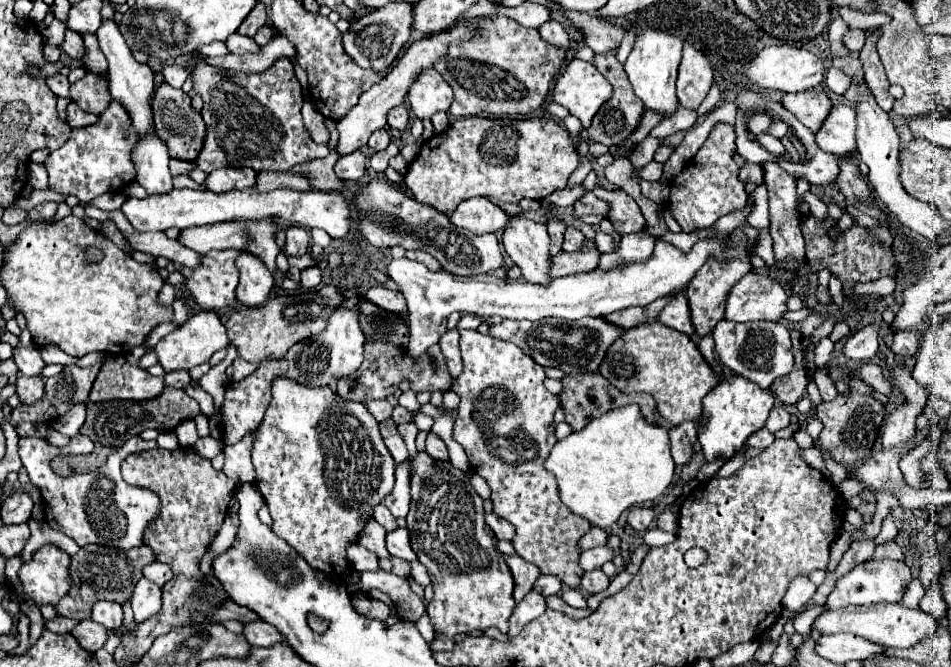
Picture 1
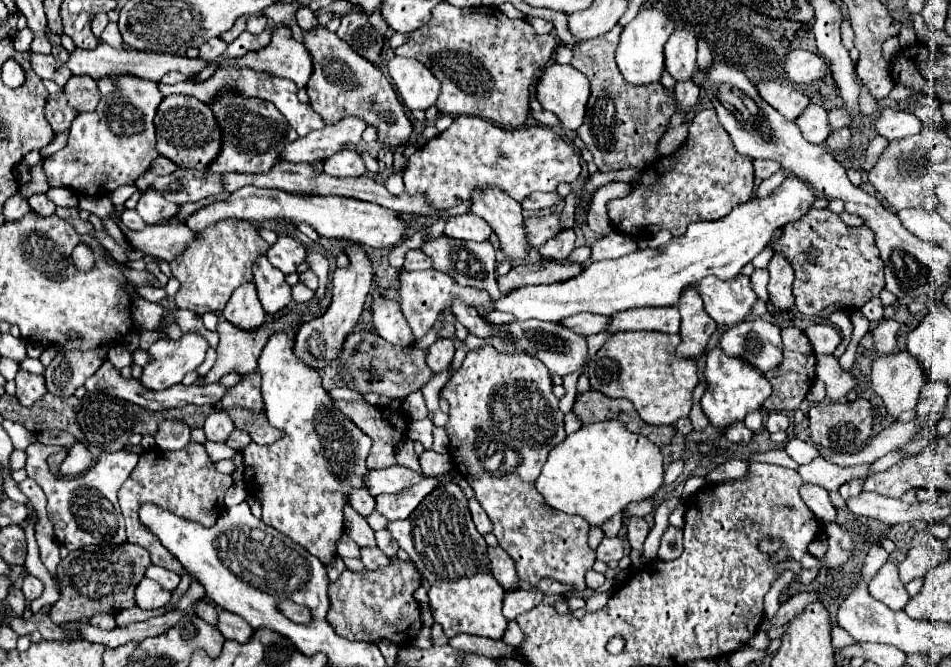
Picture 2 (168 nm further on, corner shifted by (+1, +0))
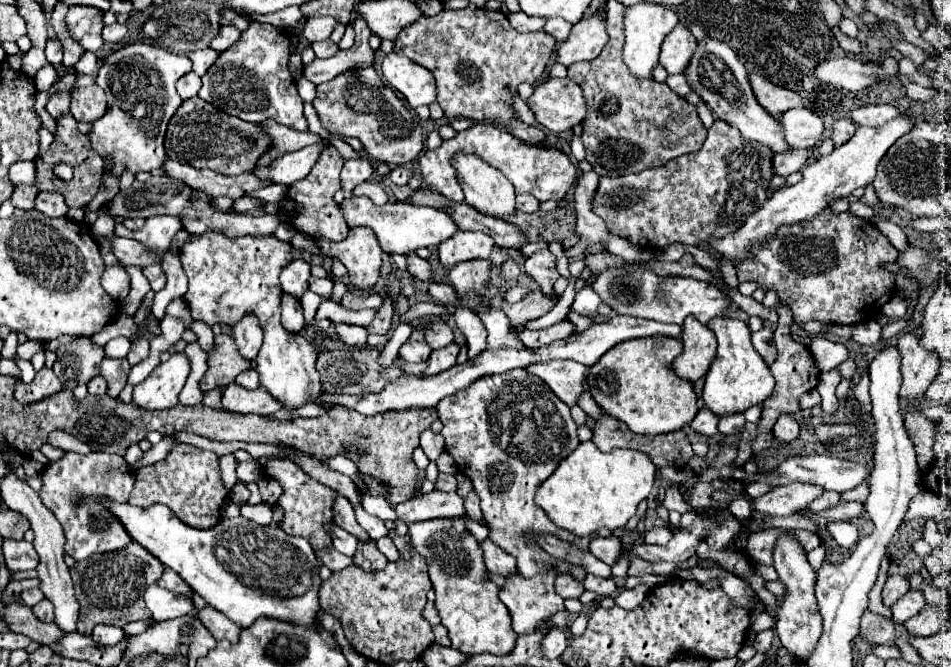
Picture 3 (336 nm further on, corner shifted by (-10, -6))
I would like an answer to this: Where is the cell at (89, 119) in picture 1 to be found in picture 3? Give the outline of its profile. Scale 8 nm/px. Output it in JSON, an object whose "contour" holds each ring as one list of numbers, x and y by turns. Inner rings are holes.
{"contour":[[57,91,49,97,47,101,47,111,53,119,57,119,61,113,69,111,69,93,67,91]]}

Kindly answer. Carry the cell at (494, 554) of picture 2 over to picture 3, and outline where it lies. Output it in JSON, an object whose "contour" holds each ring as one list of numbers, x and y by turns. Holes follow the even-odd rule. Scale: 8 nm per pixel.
{"contour":[[491,539,481,541,479,547,483,549,483,561,485,561,485,565,487,565,487,569,491,573,505,577,507,573,511,573,511,571,517,569,515,559,507,551,503,551,499,545,495,545]]}

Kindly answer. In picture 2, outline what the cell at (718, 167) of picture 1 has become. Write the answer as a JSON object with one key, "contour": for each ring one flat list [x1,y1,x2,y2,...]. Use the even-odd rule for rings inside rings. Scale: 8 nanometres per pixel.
{"contour":[[714,109,700,111,696,113,692,127,688,131,688,139,680,145,676,153,670,157,658,159,658,163,650,163,634,181,632,181,632,191,628,197,622,199,612,199,608,203,608,215,620,233,638,237,640,235,652,235,660,229,668,229,672,235,684,235,686,227,696,221,714,221,732,211,732,207,746,203,752,197,754,189,754,169,752,161,746,157,740,157,734,151,734,145,726,133,726,129,720,125,718,115]]}

